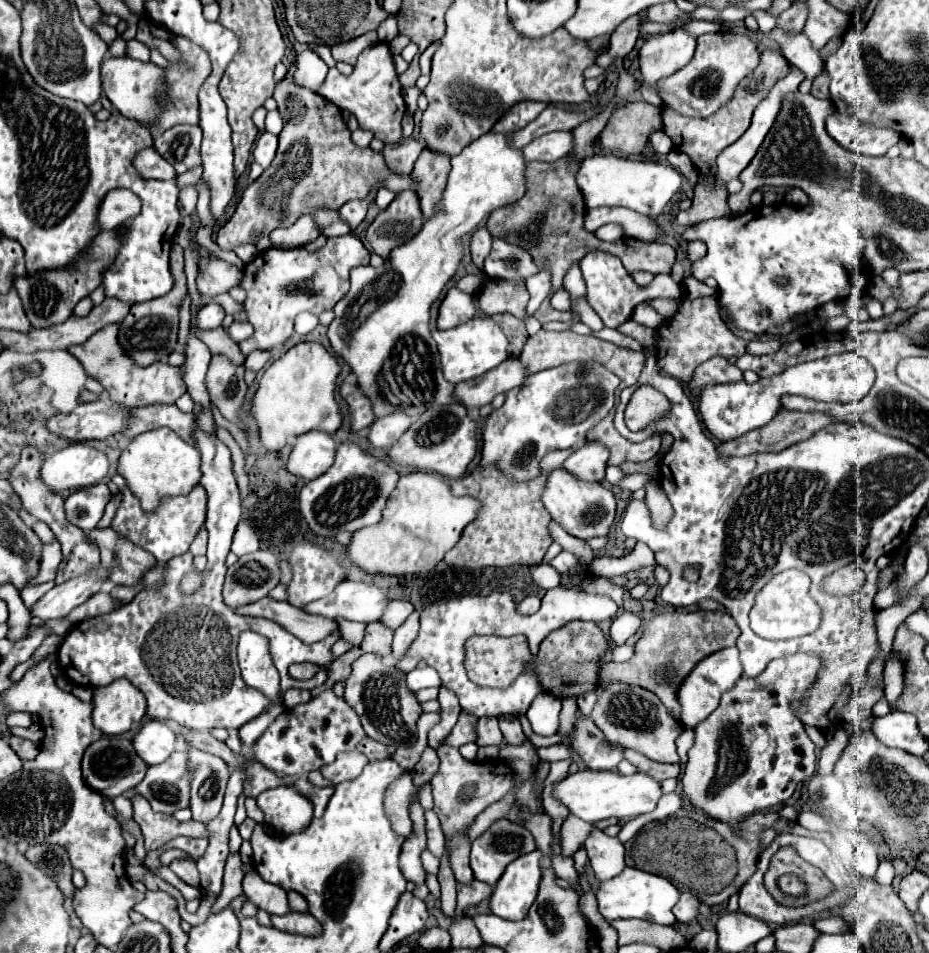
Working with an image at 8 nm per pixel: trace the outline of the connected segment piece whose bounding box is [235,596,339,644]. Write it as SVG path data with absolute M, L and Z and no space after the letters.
M269 596L253 604L241 606L235 612L243 616L259 616L259 618L273 620L307 644L319 642L327 638L331 632L339 632L339 624L335 620L325 618L325 616L311 616L303 612L301 608L291 606L289 602L277 602Z

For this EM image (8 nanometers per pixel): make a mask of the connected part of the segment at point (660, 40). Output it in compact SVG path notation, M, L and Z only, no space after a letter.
M681 30L647 38L639 50L639 68L643 74L643 100L653 106L661 106L653 84L683 68L691 60L694 52L695 38Z

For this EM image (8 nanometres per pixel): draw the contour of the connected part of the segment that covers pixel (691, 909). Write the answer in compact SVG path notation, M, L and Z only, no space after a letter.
M689 892L681 894L679 902L675 904L677 922L689 924L689 922L693 922L697 918L697 914L699 914L699 900L693 894L689 894Z

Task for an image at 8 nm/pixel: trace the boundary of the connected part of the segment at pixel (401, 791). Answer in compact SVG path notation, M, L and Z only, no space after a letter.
M405 772L387 788L385 796L385 812L387 818L391 820L391 826L395 828L397 834L409 836L411 834L411 820L409 820L409 800L415 792L415 786L411 782L411 772Z

